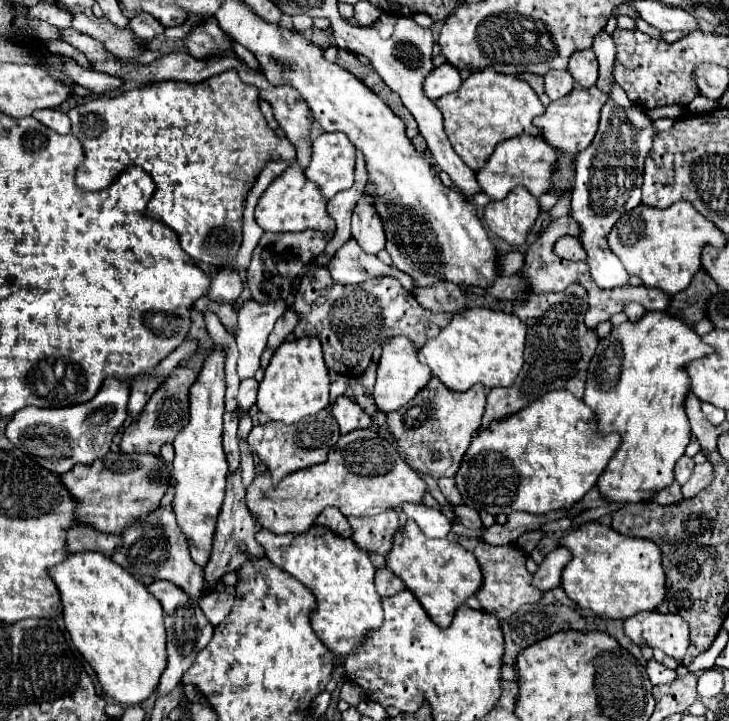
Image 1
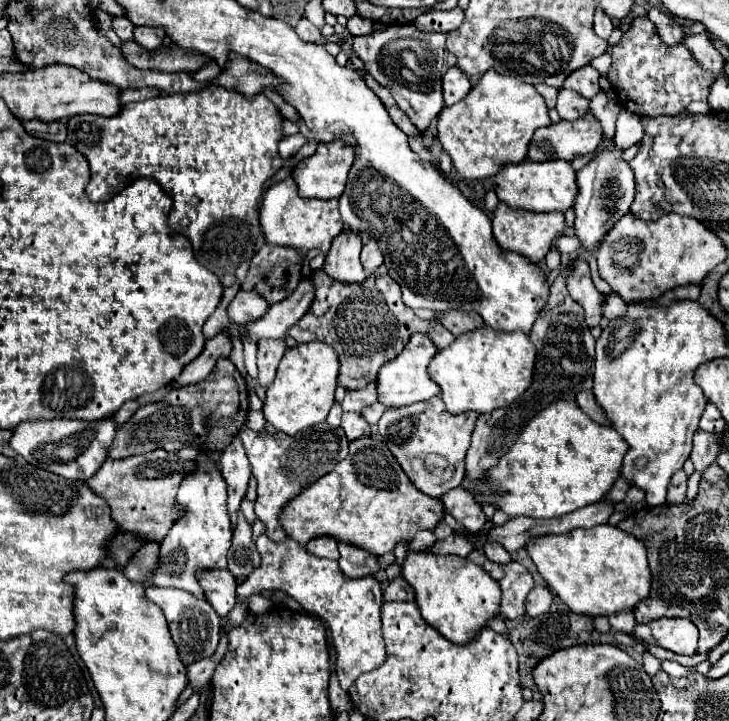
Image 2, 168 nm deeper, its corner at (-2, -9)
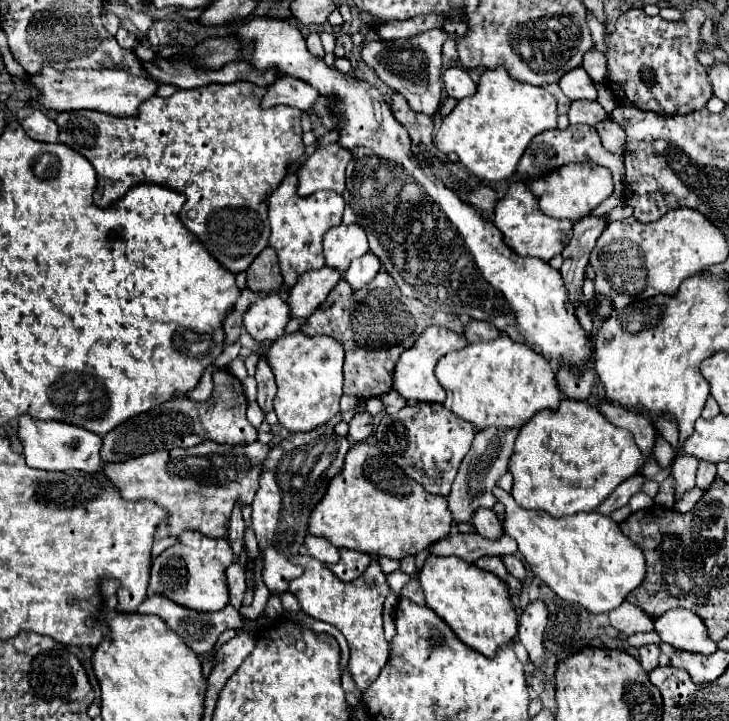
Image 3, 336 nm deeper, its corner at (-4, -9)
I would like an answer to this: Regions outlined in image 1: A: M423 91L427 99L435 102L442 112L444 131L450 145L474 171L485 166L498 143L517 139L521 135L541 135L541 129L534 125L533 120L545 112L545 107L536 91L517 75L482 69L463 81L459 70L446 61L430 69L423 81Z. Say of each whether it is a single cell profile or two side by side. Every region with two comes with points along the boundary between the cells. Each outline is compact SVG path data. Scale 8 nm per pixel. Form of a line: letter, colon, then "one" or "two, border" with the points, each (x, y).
A: two, border (462, 80), (458, 89), (444, 93), (434, 101)

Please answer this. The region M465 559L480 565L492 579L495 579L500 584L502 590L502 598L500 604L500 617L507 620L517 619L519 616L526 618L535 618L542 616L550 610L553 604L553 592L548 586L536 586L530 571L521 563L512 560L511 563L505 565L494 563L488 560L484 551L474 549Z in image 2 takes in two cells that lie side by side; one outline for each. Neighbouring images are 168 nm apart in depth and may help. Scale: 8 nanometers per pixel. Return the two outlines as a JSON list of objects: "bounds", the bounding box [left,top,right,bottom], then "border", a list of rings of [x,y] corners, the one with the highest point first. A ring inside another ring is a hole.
[{"bounds":[465,549,535,620],"border":[[[474,549],[465,559],[480,565],[492,579],[500,584],[502,598],[500,617],[507,620],[525,616],[525,602],[530,590],[535,586],[530,571],[521,563],[512,560],[505,565],[488,560],[484,551]]]},{"bounds":[525,586,553,618],"border":[[[534,586],[528,593],[525,602],[525,617],[535,618],[550,610],[553,604],[553,592],[548,586]]]}]

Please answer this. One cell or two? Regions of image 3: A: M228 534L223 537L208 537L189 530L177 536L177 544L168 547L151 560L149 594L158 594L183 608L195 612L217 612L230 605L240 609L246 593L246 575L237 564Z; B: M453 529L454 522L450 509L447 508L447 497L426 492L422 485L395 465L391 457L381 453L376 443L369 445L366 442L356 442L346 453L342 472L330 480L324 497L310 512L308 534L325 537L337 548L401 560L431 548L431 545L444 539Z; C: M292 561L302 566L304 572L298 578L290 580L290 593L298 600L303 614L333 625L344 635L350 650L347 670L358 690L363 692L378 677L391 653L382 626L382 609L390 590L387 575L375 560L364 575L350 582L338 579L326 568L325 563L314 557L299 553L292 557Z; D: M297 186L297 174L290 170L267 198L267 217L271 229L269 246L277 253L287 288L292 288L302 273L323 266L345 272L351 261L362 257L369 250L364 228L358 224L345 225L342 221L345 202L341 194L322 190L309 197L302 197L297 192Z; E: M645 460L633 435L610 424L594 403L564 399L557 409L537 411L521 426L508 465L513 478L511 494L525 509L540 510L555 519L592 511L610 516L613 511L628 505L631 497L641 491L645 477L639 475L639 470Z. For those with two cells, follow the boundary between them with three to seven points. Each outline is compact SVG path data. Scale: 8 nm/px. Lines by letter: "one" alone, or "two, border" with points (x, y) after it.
A: two, border (236, 563), (233, 562), (224, 573), (229, 603)
B: one
C: one
D: two, border (342, 221), (323, 235), (322, 253), (325, 265)
E: two, border (638, 474), (636, 473), (624, 480), (595, 510)

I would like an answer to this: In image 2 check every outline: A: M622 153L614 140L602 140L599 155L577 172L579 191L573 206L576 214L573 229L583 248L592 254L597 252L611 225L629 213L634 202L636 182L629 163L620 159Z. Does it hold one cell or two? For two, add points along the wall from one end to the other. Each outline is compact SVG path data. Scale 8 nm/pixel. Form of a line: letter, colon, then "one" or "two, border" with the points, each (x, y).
A: one

